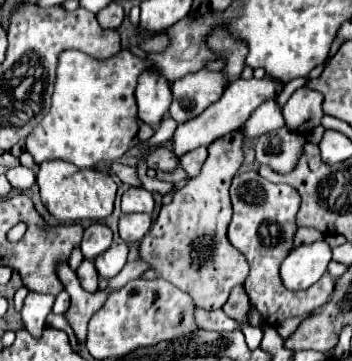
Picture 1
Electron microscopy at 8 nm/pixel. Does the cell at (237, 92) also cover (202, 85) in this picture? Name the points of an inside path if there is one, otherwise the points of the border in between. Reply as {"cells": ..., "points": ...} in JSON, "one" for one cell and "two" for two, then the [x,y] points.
{"cells":"two","points":[[178,125],[196,118],[209,106],[218,102],[224,94],[226,85]]}

